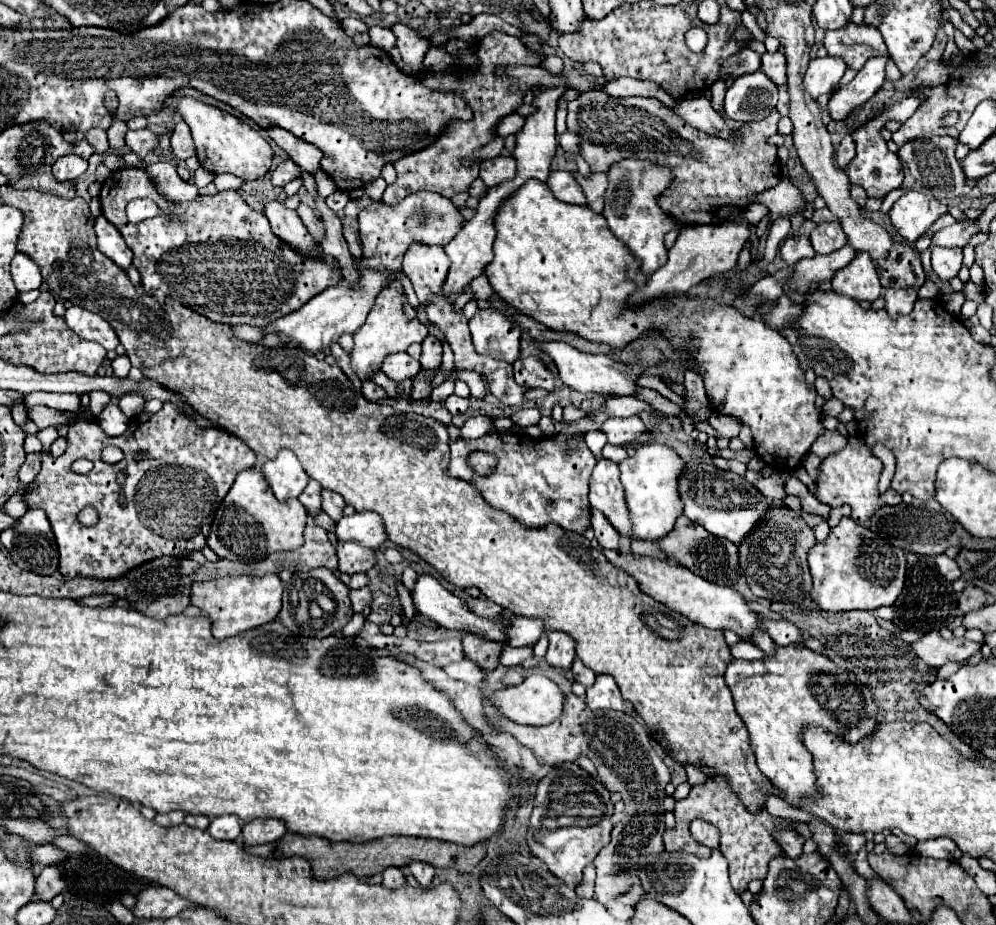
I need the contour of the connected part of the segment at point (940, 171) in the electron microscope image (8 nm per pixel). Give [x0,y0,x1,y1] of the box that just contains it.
[898,136,970,198]

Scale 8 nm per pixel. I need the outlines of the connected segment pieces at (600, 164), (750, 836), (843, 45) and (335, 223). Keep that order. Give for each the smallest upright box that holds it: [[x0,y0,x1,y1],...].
[[568,90,780,224],[662,776,780,894],[824,24,888,70],[300,172,359,283]]

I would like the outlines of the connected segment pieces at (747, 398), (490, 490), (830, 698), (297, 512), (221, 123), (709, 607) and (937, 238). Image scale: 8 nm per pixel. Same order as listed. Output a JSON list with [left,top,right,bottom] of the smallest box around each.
[[484,178,826,472],[448,428,596,534],[724,644,878,808],[206,468,306,562],[172,94,272,180],[604,550,764,642],[932,222,978,248]]

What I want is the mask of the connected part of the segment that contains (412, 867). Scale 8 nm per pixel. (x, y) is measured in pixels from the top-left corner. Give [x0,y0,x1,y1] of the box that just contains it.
[408,862,434,886]

